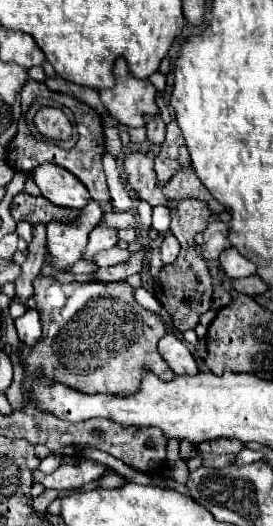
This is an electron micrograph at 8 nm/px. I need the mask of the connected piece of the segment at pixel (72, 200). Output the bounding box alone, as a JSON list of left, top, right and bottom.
[32,163,90,209]

